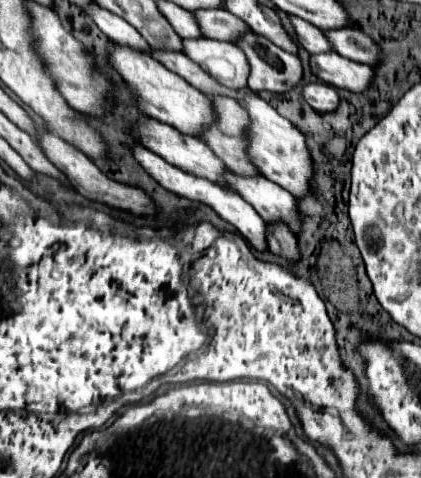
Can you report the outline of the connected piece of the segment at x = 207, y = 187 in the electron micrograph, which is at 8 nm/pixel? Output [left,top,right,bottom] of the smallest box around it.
[135,146,267,252]

